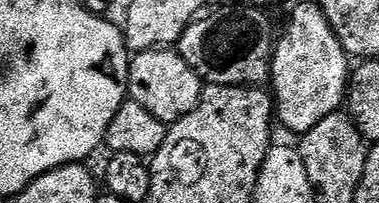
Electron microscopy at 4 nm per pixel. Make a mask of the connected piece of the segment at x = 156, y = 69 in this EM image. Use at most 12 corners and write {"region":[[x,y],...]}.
{"region":[[175,49],[129,60],[128,98],[167,125],[194,111],[203,80]]}

